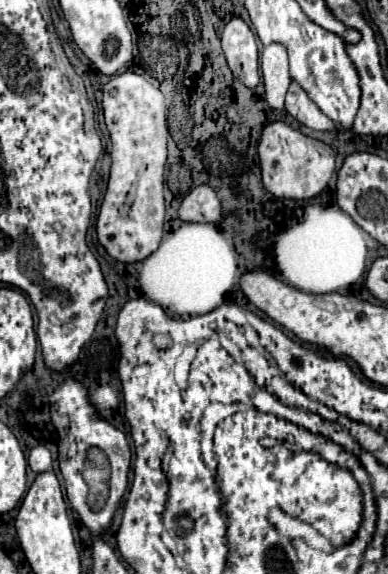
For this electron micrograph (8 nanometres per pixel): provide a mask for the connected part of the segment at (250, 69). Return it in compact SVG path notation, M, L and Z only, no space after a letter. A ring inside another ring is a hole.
M233 17L223 29L221 43L233 75L245 87L255 89L259 85L257 41L249 25L241 17Z

